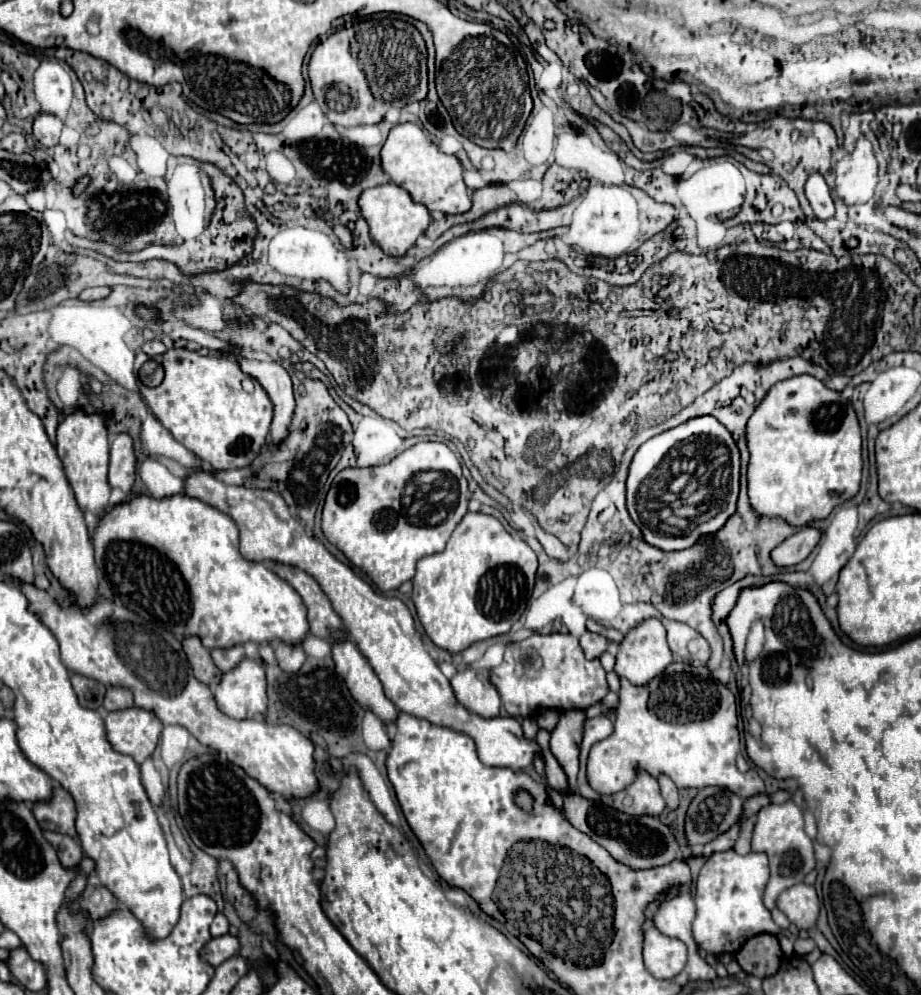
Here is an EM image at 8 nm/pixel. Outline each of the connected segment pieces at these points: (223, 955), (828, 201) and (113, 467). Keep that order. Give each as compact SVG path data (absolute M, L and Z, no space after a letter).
M225 934L219 938L213 938L211 942L205 944L205 948L201 950L201 956L211 964L211 966L219 966L221 962L229 960L231 956L235 956L239 952L239 938L233 934Z
M815 172L809 176L809 180L805 184L805 192L807 192L807 200L819 220L829 220L835 216L831 188L827 186L827 182L821 174Z
M117 434L111 440L109 460L109 486L121 488L125 494L131 492L135 482L135 452L129 434Z

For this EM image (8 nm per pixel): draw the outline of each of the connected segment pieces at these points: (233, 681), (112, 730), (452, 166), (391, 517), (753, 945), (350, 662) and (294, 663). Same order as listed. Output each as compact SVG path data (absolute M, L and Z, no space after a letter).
M245 658L239 668L221 674L221 682L211 688L219 708L237 720L263 716L267 710L267 678L265 668Z
M141 708L117 710L105 716L107 740L115 752L131 756L137 764L149 758L157 746L163 724Z
M413 122L397 124L389 130L389 136L381 148L381 168L391 176L393 184L409 192L413 202L427 206L431 212L439 210L443 214L463 214L471 208L471 196L461 178L461 162L455 156L437 152L435 144Z
M419 442L389 464L341 470L327 492L321 530L355 568L363 570L381 592L387 592L397 590L415 576L419 558L445 550L451 532L467 512L467 502L467 480L461 474L457 456L443 442Z
M757 934L737 952L739 966L757 978L773 976L779 970L783 952L779 948L779 942L771 934Z
M341 640L331 644L331 656L335 660L337 672L343 676L351 696L357 700L357 704L365 710L371 710L383 724L395 722L399 716L397 706L385 696L383 686L367 662L367 658L361 654L355 642Z
M285 642L275 644L277 664L283 672L297 672L305 662L305 652L301 646L289 646Z

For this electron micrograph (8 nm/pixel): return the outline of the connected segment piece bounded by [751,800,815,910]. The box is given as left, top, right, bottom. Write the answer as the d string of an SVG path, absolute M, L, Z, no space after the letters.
M787 800L783 804L769 804L759 810L751 848L755 852L765 852L769 856L771 878L769 878L769 884L767 884L765 896L763 896L769 910L775 908L775 900L783 890L803 882L803 878L815 868L813 842L803 830L803 812L793 800Z

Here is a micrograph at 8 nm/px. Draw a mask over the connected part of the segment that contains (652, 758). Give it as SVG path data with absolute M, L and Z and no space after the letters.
M673 662L663 676L645 686L633 686L621 678L615 730L591 748L587 780L597 792L611 794L627 788L635 768L643 768L655 778L667 774L677 788L721 786L741 798L765 792L755 770L737 770L735 758L739 750L737 708L731 690L715 680L705 666L695 668Z

